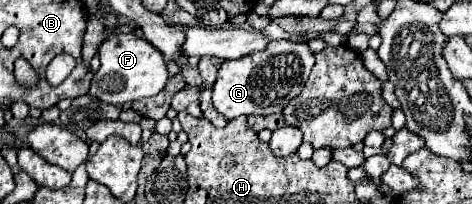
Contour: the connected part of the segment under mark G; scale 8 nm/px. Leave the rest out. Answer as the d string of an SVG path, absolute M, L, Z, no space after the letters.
M273 41L265 51L241 57L237 61L225 61L217 73L213 85L213 105L227 119L239 115L271 115L281 113L291 99L295 99L313 69L315 57L305 43Z

